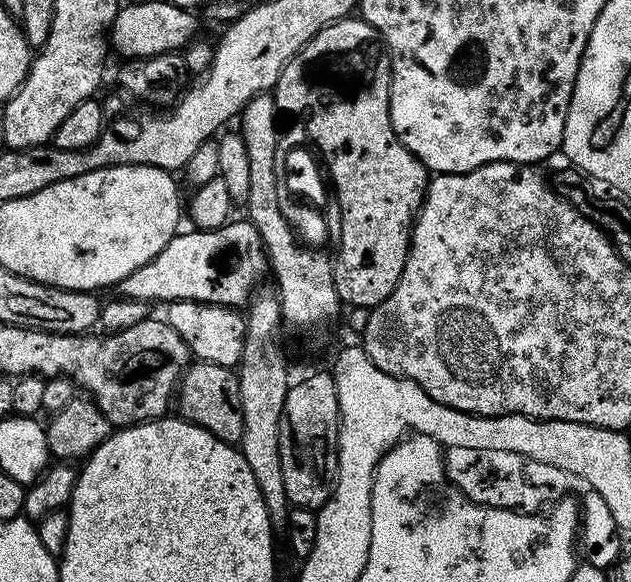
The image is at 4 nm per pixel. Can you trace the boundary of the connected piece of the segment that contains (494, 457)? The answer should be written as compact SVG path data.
M449 447L444 454L446 474L458 491L476 504L501 510L517 510L520 514L536 514L559 502L561 498L578 496L583 483L564 476L561 469L542 461L541 457L516 452L500 452L496 448Z

